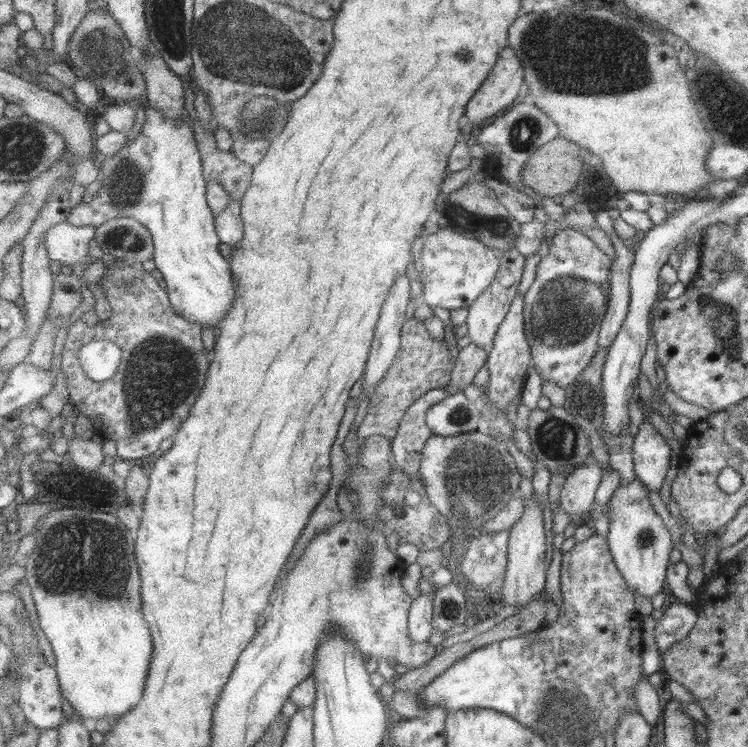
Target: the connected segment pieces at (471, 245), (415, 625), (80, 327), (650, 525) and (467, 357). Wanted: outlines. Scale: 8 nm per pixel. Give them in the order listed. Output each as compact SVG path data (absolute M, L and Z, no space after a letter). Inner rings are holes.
M440 228L428 237L420 269L425 278L423 301L450 311L469 307L491 283L503 251L488 248L479 240L466 238L452 228Z
M435 592L420 595L415 600L410 613L411 636L416 642L428 642L436 630L434 626L435 617Z
M114 260L114 263L115 261L118 266L104 275L104 282L109 286L108 300L112 304L113 316L110 320L98 321L94 327L82 321L83 318L72 323L66 349L62 354L62 366L76 411L90 419L96 433L102 434L107 440L115 440L118 458L127 461L152 456L161 450L166 440L177 437L180 427L190 418L194 404L206 388L207 372L211 370L214 354L206 353L208 350L202 336L205 326L180 316L172 304L169 290L160 284L152 271L132 268L132 264L125 260ZM124 280L131 282L132 286L124 285ZM94 340L112 340L124 350L121 369L114 378L106 382L92 380L80 358L82 348Z
M638 477L627 485L618 485L606 505L607 508L610 528L606 540L613 561L634 593L651 598L663 590L662 583L667 578L670 552L675 548L672 534L656 512L650 500L649 490Z
M472 342L466 347L459 348L458 357L455 360L455 373L451 384L446 388L448 394L454 395L468 387L476 372L486 364L488 355L488 349L480 348Z

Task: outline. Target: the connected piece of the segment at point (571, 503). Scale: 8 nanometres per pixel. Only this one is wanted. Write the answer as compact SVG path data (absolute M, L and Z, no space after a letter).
M594 456L588 457L584 465L576 467L576 470L567 476L561 490L560 506L562 510L577 521L584 521L583 516L591 512L594 505L594 494L603 470Z

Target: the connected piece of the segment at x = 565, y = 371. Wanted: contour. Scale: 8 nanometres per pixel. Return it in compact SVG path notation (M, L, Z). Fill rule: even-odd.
M566 227L552 237L554 245L538 263L535 281L524 293L523 331L531 346L532 362L544 381L554 381L565 390L586 368L599 348L600 323L607 311L612 260L582 231Z

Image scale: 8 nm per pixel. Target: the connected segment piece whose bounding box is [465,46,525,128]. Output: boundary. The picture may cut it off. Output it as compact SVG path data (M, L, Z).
M508 46L500 53L495 69L467 105L467 127L476 127L508 108L516 100L518 92L524 92L523 76L524 66L520 63L520 57Z

